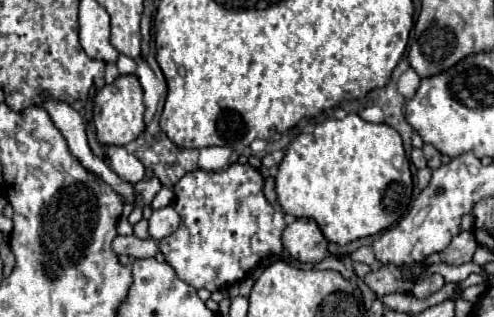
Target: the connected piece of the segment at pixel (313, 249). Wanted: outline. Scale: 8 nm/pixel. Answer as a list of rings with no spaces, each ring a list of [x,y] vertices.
[[[295,219],[283,231],[283,247],[301,263],[319,263],[327,257],[327,239],[313,219]]]

